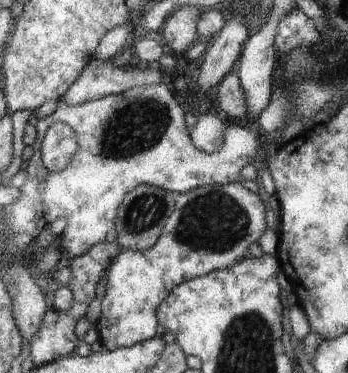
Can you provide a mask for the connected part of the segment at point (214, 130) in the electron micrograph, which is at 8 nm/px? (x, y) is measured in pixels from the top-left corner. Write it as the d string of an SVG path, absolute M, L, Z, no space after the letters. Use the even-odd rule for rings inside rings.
M211 112L200 114L192 126L191 138L194 145L200 152L212 154L218 152L218 148L224 142L224 130L227 122L216 118Z

